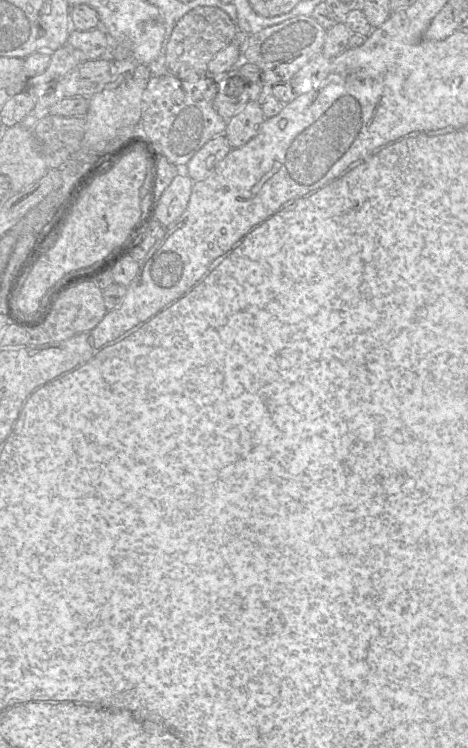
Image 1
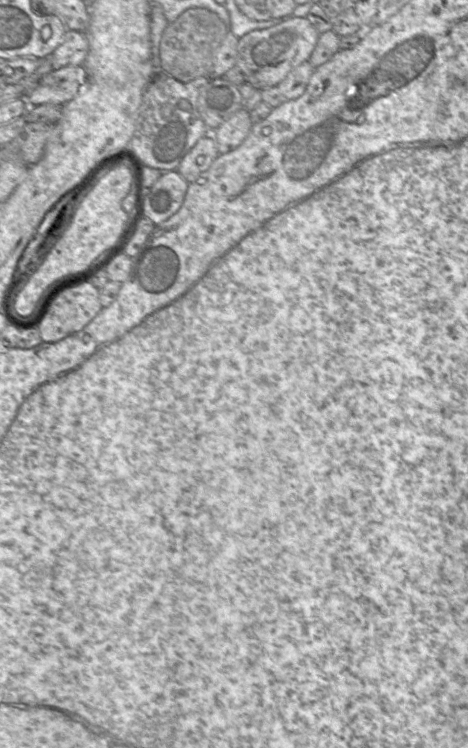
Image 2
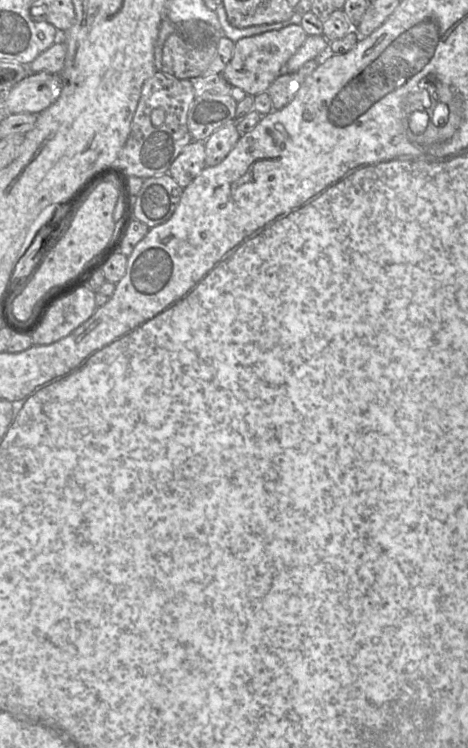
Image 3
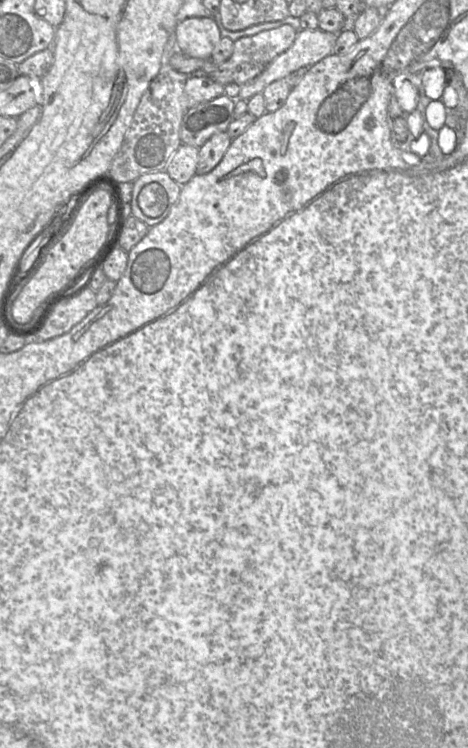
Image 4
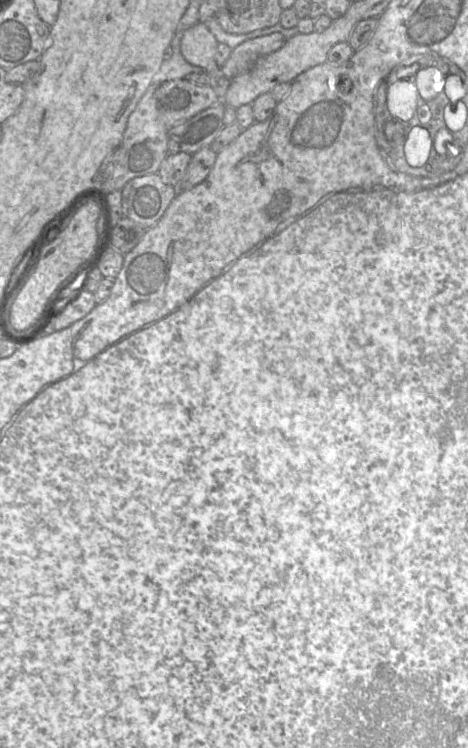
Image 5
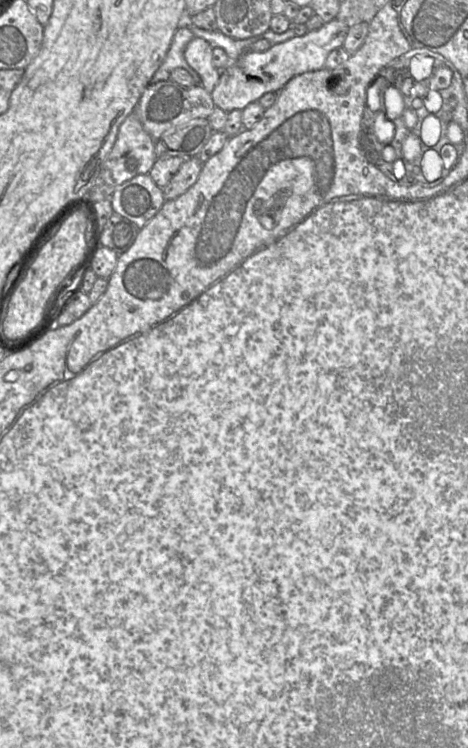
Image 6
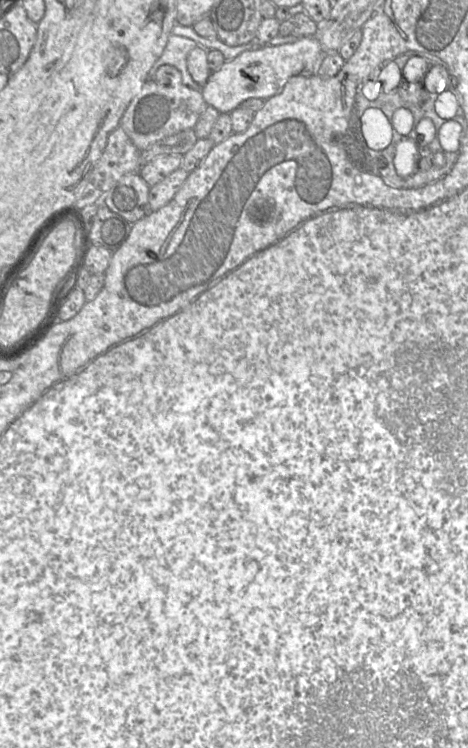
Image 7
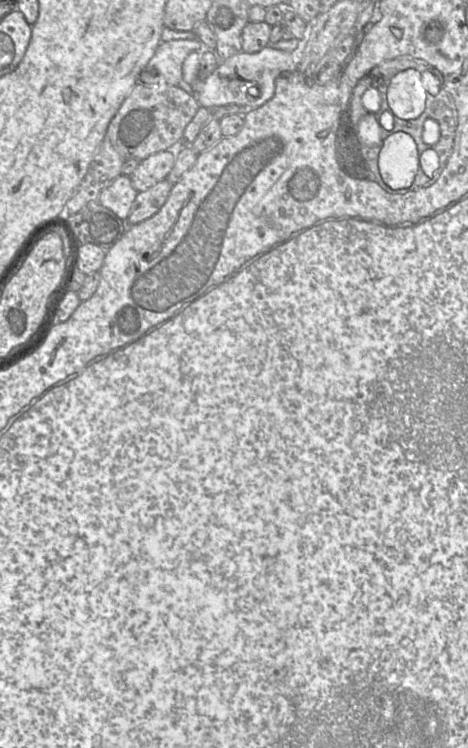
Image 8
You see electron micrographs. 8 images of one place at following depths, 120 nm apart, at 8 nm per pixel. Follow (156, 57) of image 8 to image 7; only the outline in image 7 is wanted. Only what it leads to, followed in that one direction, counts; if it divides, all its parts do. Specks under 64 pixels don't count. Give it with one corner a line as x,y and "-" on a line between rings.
171,34
162,55
149,71
149,79
154,79
156,71
162,65
172,65
180,71
182,84
201,92
202,86
194,81
187,68
188,54
197,45
192,39

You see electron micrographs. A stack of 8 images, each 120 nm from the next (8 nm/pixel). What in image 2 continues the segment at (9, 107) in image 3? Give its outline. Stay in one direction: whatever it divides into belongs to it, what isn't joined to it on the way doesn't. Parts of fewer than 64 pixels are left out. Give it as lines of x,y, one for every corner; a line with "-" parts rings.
83,65
54,69
43,76
38,85
27,95
27,105
65,104
73,99
87,80

